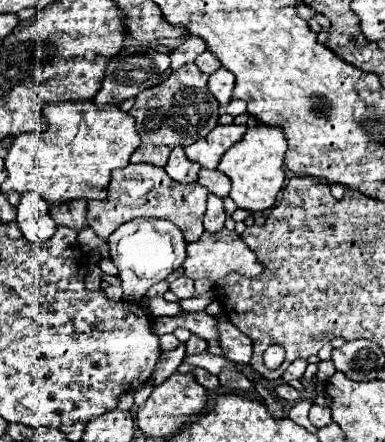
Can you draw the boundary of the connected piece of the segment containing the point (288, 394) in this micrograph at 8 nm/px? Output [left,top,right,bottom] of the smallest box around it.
[275,383,301,403]

